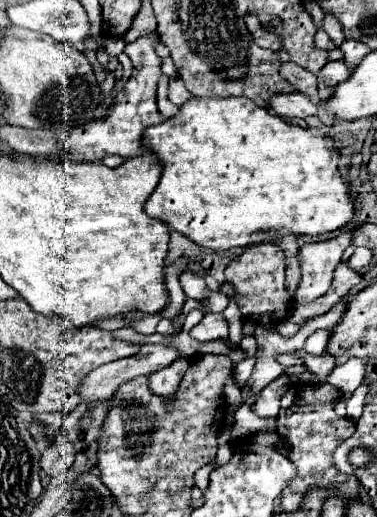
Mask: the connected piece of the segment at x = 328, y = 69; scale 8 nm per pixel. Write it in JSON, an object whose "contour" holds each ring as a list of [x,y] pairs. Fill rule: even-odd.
{"contour":[[[328,61],[318,73],[318,97],[320,101],[324,101],[324,97],[328,97],[328,93],[332,93],[332,85],[338,85],[340,81],[348,79],[348,67],[342,61]]]}

